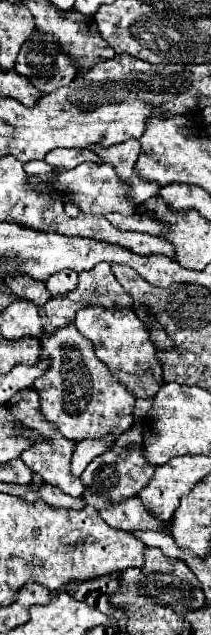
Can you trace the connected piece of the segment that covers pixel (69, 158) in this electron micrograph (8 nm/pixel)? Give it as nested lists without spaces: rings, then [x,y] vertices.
[[[56,148],[56,150],[46,154],[46,162],[50,166],[58,166],[58,168],[64,168],[64,170],[72,170],[80,162],[102,164],[102,160],[94,152],[90,152],[86,148]]]

